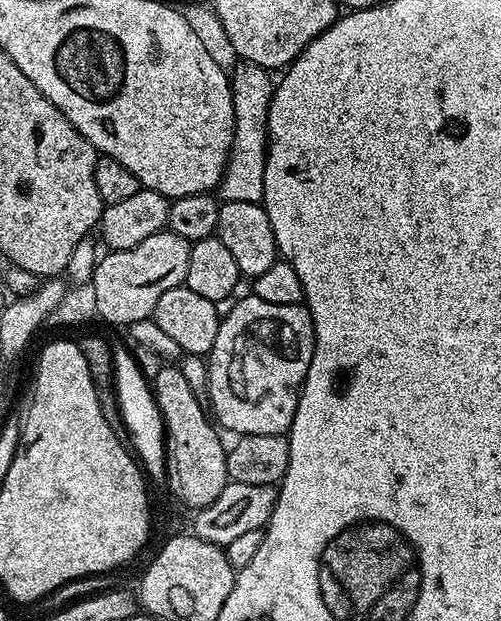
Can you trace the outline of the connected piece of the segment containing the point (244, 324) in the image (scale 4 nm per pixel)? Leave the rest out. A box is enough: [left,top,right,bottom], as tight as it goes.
[209,296,313,436]

